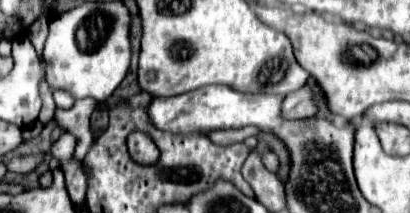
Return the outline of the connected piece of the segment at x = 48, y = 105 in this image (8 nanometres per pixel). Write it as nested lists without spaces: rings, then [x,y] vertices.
[[[41,82],[40,84],[41,98],[43,100],[43,106],[39,114],[39,120],[45,126],[53,119],[56,105],[52,96],[52,90],[47,82]]]

